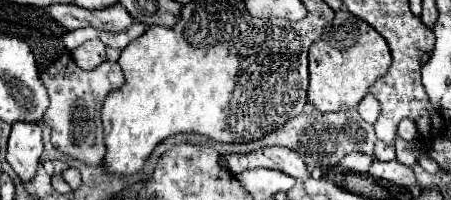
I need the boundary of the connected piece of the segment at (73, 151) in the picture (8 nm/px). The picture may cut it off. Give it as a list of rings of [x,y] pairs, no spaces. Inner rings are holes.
[[[62,53],[50,67],[40,71],[40,81],[44,83],[50,97],[50,105],[44,111],[44,123],[52,131],[52,145],[84,165],[100,165],[104,157],[100,109],[104,97],[112,89],[118,89],[124,81],[120,65],[114,61],[104,61],[98,67],[86,71],[76,65],[70,53]]]

